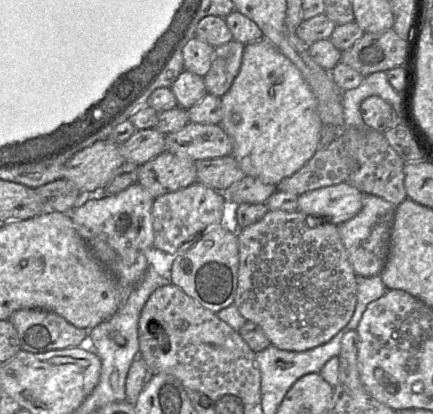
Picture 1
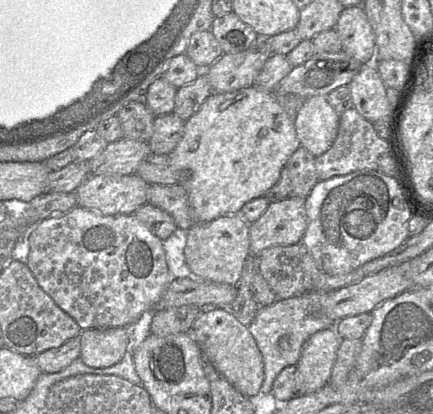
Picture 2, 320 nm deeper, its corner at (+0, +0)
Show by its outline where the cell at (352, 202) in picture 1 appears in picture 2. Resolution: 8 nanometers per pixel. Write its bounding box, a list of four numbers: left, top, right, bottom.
[249,196,307,257]

